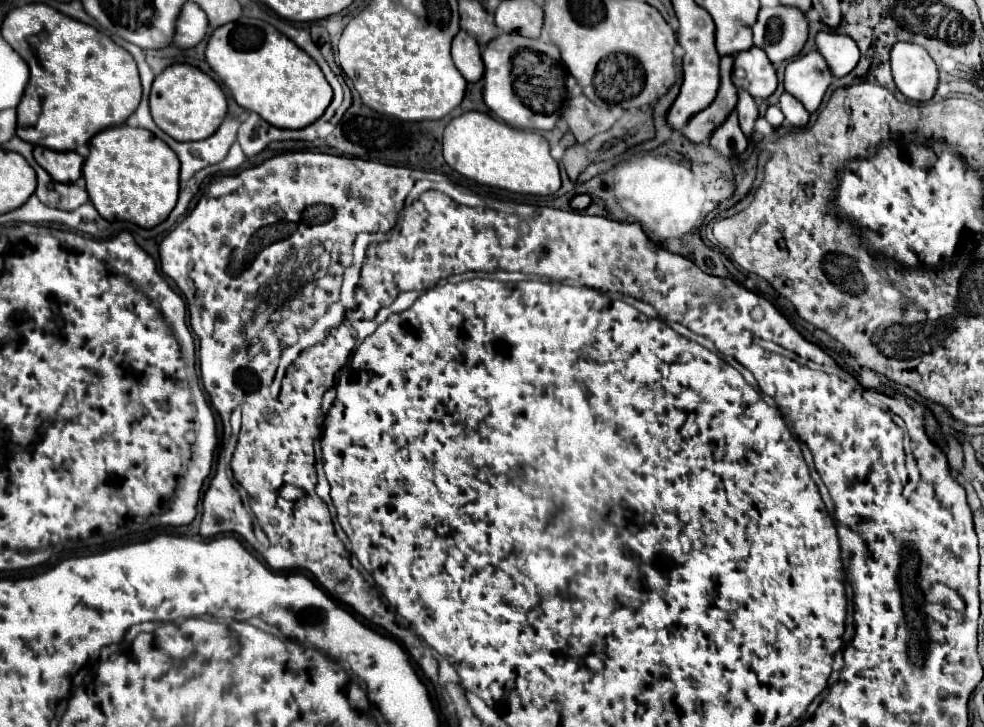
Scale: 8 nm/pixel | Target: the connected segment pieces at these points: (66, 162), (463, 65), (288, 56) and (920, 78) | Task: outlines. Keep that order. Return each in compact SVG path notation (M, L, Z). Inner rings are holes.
M35 146L33 156L37 164L51 174L55 180L77 182L83 168L83 158L77 152L51 152L49 148Z
M459 32L453 38L451 44L451 56L457 66L457 70L463 74L467 82L477 82L483 76L483 62L481 62L481 50L479 44L475 44L475 38L467 32Z
M237 20L215 28L205 56L235 102L245 110L257 112L273 126L305 128L319 120L331 102L331 86L317 62L263 20Z
M897 42L891 50L891 70L903 96L913 102L927 102L933 98L939 74L925 48L909 42Z

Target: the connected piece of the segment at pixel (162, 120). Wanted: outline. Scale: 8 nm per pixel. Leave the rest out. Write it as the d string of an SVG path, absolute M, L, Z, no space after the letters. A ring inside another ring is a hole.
M171 64L153 82L151 116L165 134L179 142L203 140L209 138L227 116L227 98L209 74L189 64Z

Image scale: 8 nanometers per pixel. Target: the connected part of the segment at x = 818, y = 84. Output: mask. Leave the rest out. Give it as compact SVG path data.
M819 52L803 54L789 62L785 68L785 92L799 98L809 114L819 108L829 82L831 72Z

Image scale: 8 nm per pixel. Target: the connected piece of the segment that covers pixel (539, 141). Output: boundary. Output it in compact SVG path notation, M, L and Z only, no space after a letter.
M465 112L447 124L443 132L443 158L461 176L491 188L535 196L549 196L561 188L559 166L539 132L511 128L483 112Z

